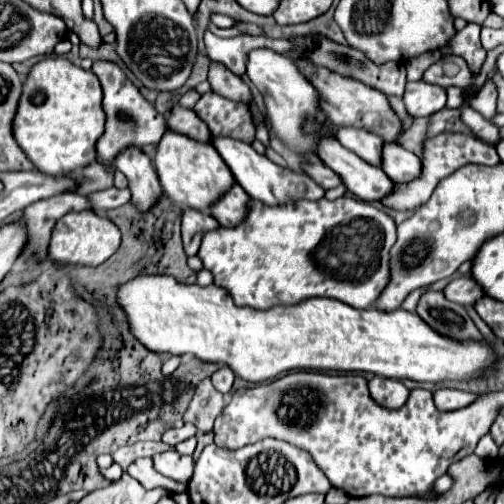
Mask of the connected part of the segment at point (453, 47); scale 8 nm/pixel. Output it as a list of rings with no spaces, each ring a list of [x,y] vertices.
[[[467,23],[467,27],[457,33],[457,39],[453,39],[453,43],[447,49],[443,49],[445,55],[447,53],[461,55],[469,63],[469,67],[471,67],[473,73],[481,71],[481,65],[483,65],[485,55],[487,55],[487,51],[481,45],[479,31],[481,31],[481,25]]]

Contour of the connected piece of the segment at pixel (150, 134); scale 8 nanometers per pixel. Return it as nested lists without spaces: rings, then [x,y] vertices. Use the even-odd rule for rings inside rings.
[[[95,59],[93,61],[93,73],[99,77],[103,87],[103,107],[107,113],[105,123],[105,135],[101,137],[101,143],[97,143],[97,159],[103,163],[113,163],[115,155],[119,155],[129,145],[149,145],[159,143],[161,137],[169,131],[167,117],[161,117],[155,107],[141,95],[141,91],[133,85],[133,81],[127,79],[123,69],[107,59]]]

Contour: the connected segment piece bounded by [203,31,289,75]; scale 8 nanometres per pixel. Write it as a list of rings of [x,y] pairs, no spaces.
[[[205,31],[203,39],[205,39],[209,59],[223,63],[235,75],[245,73],[247,55],[249,55],[249,51],[253,51],[257,47],[267,47],[267,49],[273,49],[279,53],[285,53],[289,49],[287,41],[271,39],[271,37],[251,37],[251,35],[243,37],[243,35],[239,35],[239,37],[231,37],[231,39],[221,39],[221,37],[215,37],[211,31]]]

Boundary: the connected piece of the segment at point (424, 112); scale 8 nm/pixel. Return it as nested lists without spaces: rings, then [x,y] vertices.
[[[413,81],[413,83],[407,83],[403,103],[411,115],[427,117],[445,107],[447,93],[439,85],[431,85],[425,81]]]

